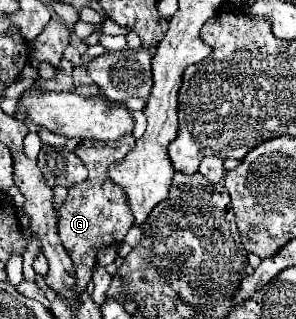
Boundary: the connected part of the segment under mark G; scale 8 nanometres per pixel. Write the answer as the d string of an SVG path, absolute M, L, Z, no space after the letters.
M127 134L115 142L89 140L89 142L77 144L77 148L75 148L75 154L89 170L89 178L85 182L69 188L69 196L59 210L59 238L73 260L75 288L79 288L81 294L85 292L85 288L93 276L93 274L89 274L89 270L93 270L97 264L99 248L123 242L125 234L133 226L131 208L127 208L127 196L123 196L123 188L119 188L119 184L111 184L111 178L107 176L107 168L111 164L119 162L133 146L135 146L135 136Z

